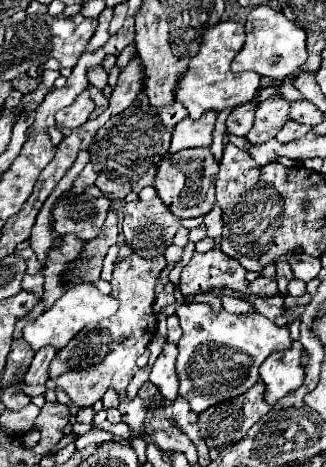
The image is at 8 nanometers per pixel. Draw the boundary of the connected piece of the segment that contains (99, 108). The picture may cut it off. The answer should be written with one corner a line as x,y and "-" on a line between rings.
87,87
87,89
89,89
89,93
93,95
93,101
95,101
95,111
89,115
89,119
93,119
93,117
99,117
105,111
109,101
107,101
107,97
99,89
93,89
93,87

